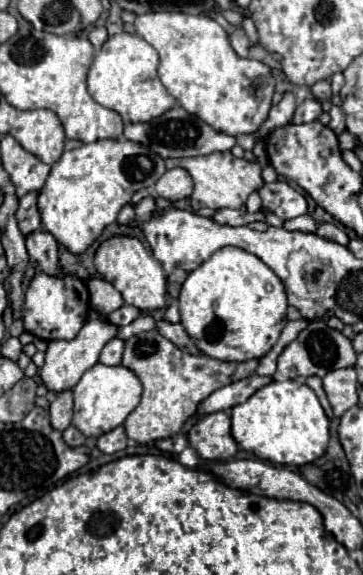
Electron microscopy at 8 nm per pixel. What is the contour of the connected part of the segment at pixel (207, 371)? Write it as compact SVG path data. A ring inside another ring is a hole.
M157 329L139 333L125 341L123 365L131 369L143 383L141 403L125 419L123 427L127 437L137 443L151 443L155 439L165 439L177 435L183 423L197 411L197 405L209 397L213 391L225 387L233 381L235 369L239 369L239 379L249 377L257 369L257 359L245 363L227 363L211 359L207 355L189 355L167 341Z

